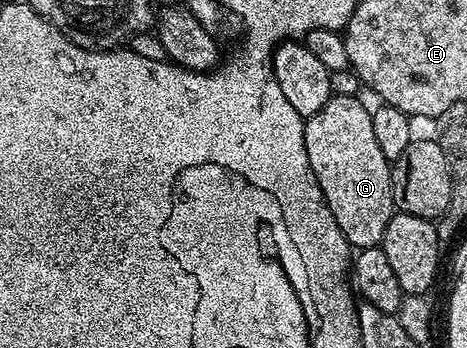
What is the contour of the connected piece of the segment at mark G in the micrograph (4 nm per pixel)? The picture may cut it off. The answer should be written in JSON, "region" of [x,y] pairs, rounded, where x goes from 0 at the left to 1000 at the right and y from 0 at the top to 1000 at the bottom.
{"region":[[[711,273],[704,296],[696,296],[696,307],[679,319],[679,330],[655,339],[649,362],[653,445],[662,445],[662,480],[670,480],[670,503],[696,560],[704,606],[713,606],[713,629],[722,629],[722,652],[730,652],[743,701],[762,718],[818,707],[824,652],[833,652],[833,629],[848,609],[846,575],[837,569],[839,466],[816,445],[816,420],[799,391],[794,313],[777,305],[769,287],[767,276]]]}

